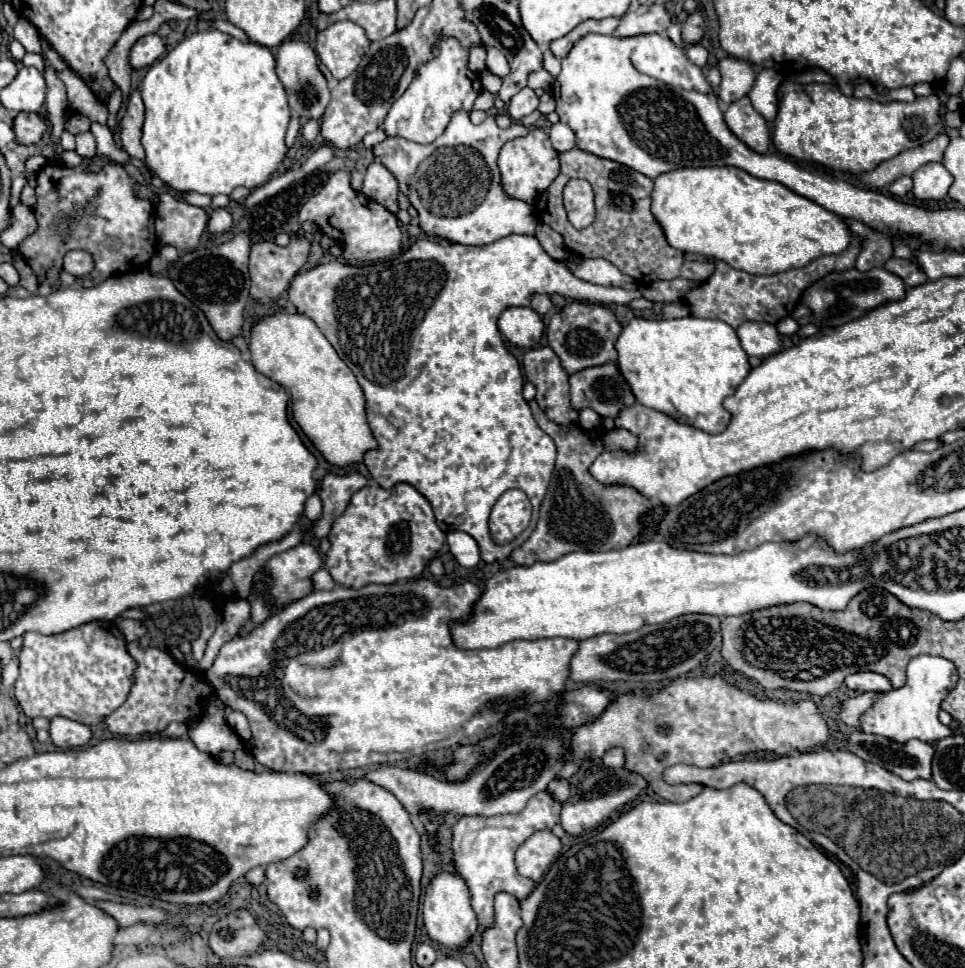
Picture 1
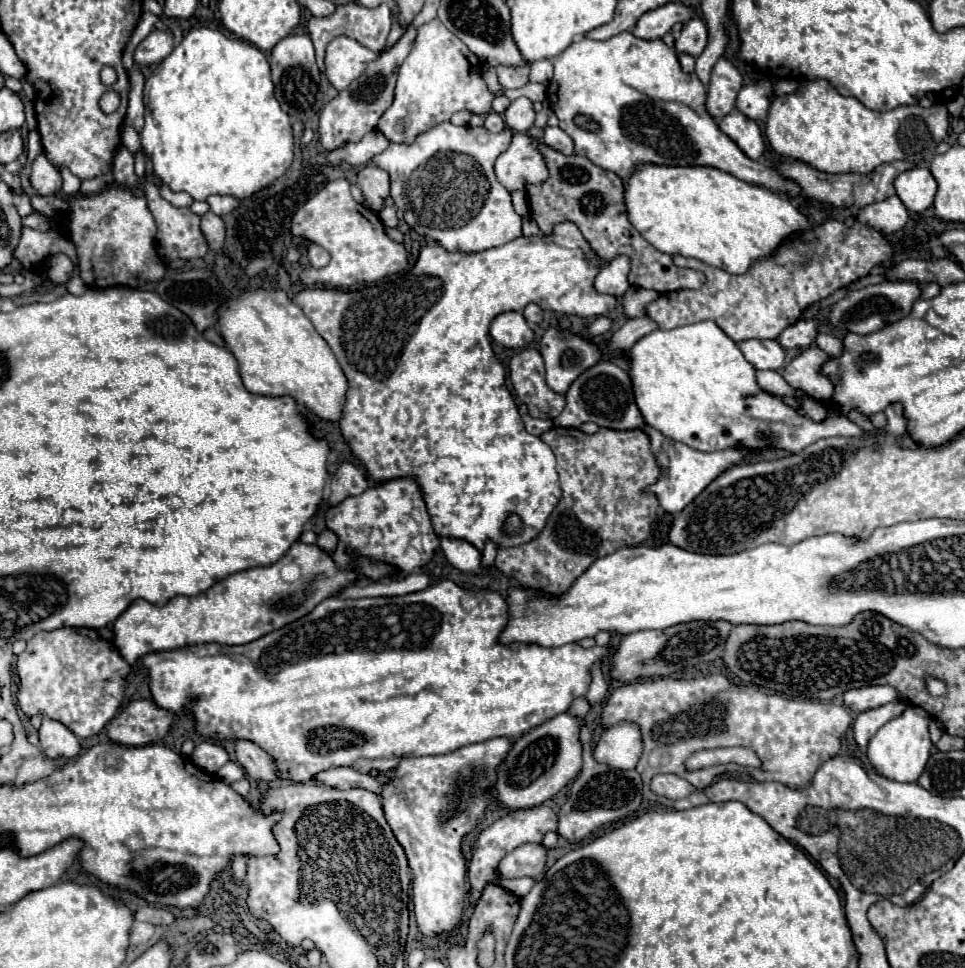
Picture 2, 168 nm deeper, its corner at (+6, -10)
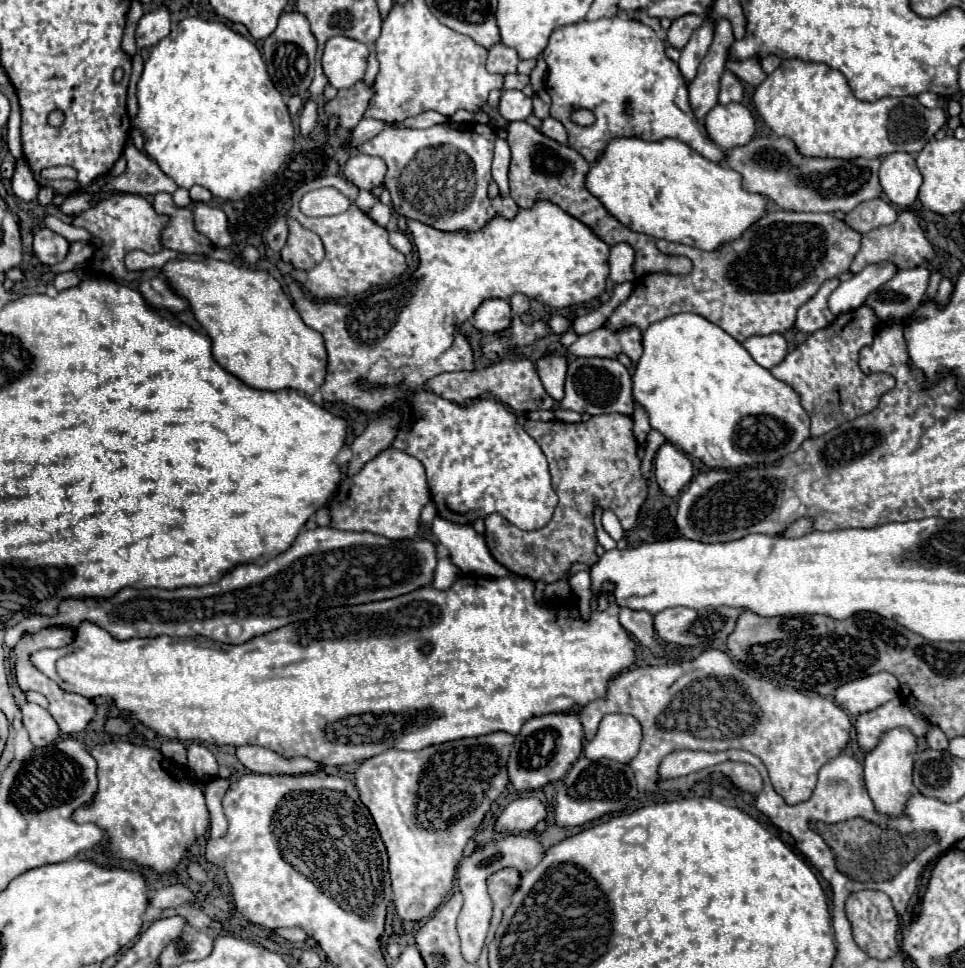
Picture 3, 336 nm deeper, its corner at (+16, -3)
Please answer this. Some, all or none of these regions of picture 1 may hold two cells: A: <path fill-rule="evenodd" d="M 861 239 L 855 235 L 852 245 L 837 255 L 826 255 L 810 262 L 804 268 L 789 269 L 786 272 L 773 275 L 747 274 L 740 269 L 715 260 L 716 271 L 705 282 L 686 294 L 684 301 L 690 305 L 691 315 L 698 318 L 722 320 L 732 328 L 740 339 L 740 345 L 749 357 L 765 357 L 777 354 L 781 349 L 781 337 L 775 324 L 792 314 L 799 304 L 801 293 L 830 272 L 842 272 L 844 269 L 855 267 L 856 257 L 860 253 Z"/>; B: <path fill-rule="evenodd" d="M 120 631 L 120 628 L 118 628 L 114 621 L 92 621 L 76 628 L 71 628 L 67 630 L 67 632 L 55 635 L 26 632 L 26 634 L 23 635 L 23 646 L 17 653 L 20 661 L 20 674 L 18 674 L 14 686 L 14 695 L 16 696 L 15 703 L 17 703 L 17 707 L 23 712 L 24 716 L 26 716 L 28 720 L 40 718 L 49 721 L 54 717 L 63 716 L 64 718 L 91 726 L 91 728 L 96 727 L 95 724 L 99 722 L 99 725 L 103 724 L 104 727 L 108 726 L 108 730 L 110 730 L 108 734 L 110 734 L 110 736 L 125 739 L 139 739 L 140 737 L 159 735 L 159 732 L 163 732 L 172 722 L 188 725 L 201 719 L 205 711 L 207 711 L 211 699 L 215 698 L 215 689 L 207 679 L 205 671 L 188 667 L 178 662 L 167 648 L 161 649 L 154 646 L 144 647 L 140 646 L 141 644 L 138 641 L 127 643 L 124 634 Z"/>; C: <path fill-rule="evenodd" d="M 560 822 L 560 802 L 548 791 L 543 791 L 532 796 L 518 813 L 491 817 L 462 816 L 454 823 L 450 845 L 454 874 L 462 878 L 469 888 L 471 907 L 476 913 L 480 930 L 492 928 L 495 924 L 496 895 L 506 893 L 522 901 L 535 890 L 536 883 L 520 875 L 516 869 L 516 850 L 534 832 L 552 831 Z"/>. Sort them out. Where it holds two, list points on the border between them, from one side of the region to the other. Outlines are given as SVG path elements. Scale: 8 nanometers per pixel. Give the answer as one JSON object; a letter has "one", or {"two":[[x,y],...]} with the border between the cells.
{"A":{"two":[[774,325],[765,321],[746,319],[735,328]]},"B":{"two":[[127,643],[127,654],[136,666],[133,679],[125,700],[103,723]]},"C":"one"}

